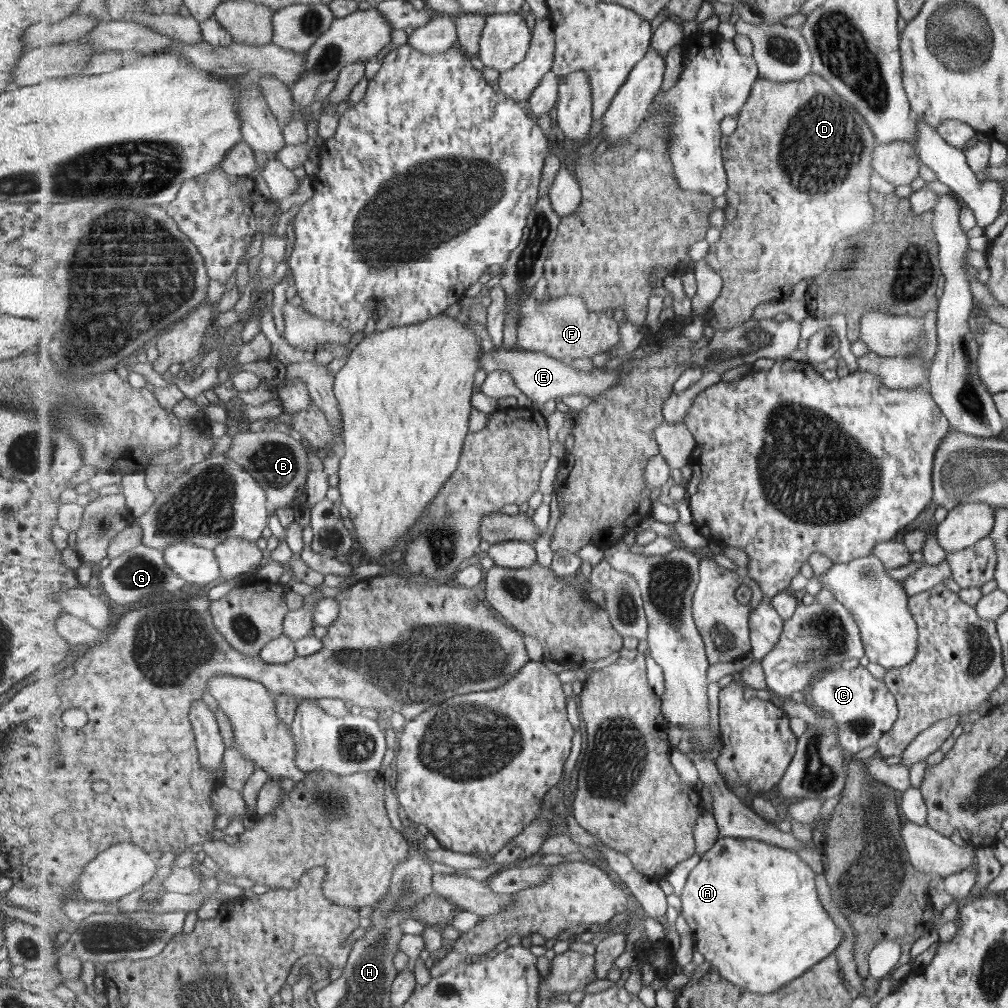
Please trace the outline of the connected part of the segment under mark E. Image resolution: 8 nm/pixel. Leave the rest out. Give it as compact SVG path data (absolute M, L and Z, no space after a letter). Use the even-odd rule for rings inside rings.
M496 348L494 352L481 352L479 356L479 366L487 374L495 370L509 372L517 386L532 400L533 408L543 409L543 404L549 400L555 400L557 396L573 396L573 394L583 394L590 398L603 394L613 388L615 384L621 384L622 378L616 370L594 370L594 372L579 372L567 360L559 360L551 357L545 352L523 351L518 352L507 348Z

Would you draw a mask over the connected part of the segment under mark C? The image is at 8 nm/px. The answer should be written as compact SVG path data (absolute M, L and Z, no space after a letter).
M853 665L824 673L809 690L810 702L826 716L837 720L839 743L853 754L865 748L878 746L883 735L889 731L897 719L897 700L886 687L884 680L878 680L865 668Z

